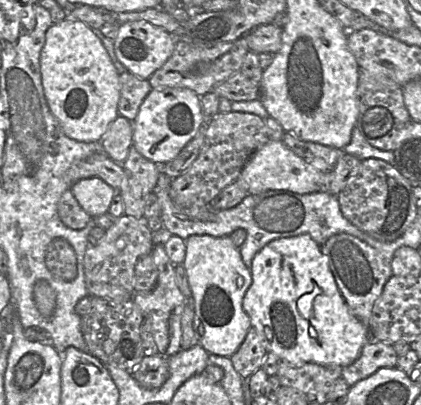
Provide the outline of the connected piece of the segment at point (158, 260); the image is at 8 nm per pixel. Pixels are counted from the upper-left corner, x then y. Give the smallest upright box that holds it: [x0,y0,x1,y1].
[134,244,183,357]

